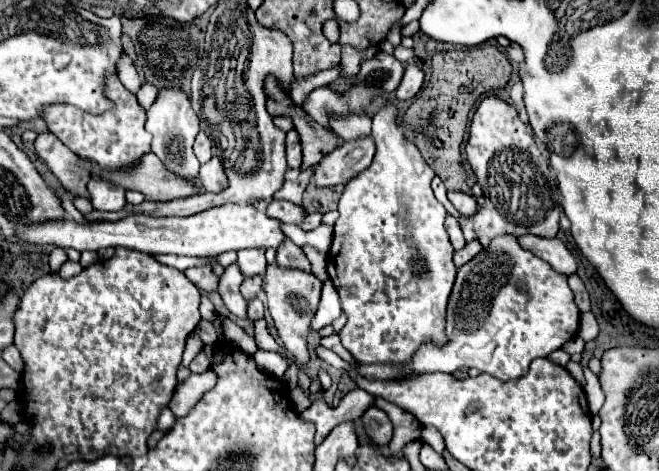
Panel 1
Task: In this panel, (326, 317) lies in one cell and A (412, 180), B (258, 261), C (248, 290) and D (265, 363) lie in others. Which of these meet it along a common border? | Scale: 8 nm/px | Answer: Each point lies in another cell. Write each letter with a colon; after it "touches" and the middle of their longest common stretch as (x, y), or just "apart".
A: touches (338, 294)
B: apart
C: apart
D: apart

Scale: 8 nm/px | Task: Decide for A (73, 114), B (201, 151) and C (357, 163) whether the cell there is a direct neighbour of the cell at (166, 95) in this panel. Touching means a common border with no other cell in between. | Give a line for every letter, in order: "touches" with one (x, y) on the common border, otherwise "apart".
A: touches (148, 132)
B: touches (193, 149)
C: apart

